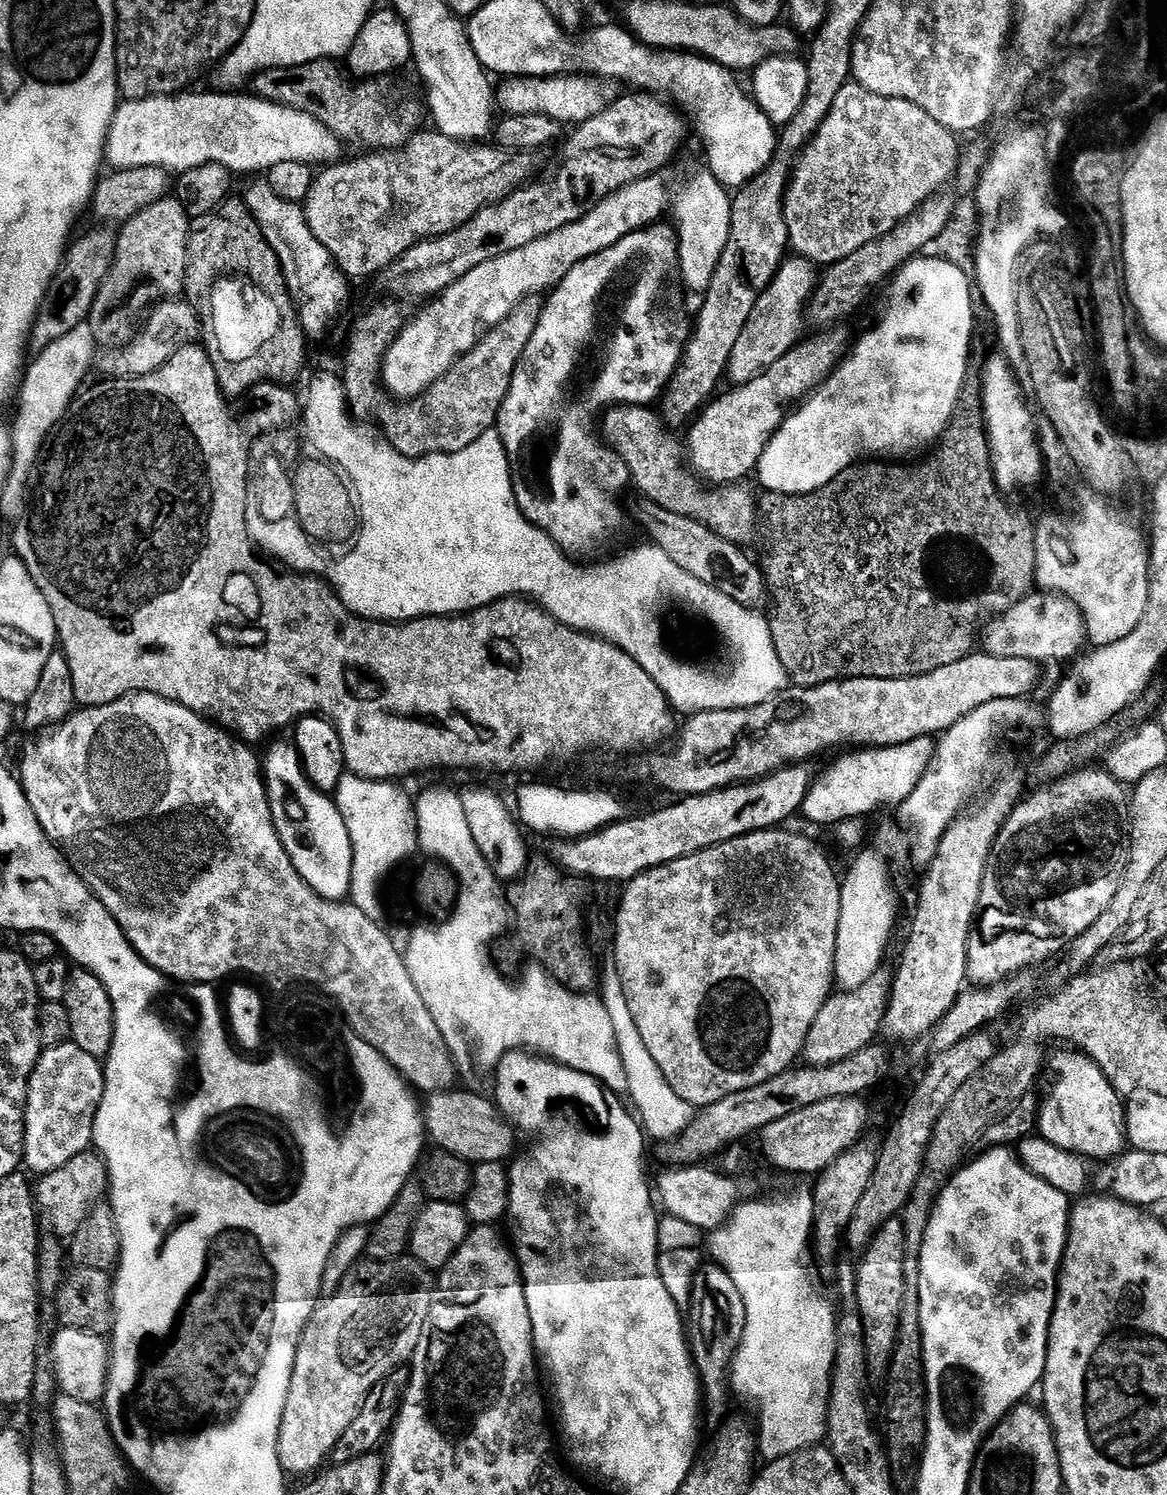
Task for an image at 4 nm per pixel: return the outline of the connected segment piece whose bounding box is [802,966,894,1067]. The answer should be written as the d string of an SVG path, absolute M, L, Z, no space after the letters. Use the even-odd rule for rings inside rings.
M881 967L864 986L857 990L838 992L828 998L823 1010L819 1012L812 1035L802 1053L803 1059L806 1058L805 1061L811 1067L828 1066L844 1061L871 1045L879 1037L879 1028L894 987L894 974L888 968Z

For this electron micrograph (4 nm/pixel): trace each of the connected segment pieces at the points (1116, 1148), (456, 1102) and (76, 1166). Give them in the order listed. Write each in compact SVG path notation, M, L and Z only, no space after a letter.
M1080 1050L1069 1051L1062 1053L1056 1060L1056 1072L1060 1075L1056 1080L1056 1108L1060 1111L1060 1124L1065 1128L1063 1143L1077 1155L1085 1158L1121 1157L1129 1147L1125 1101L1120 1101L1120 1096L1116 1093L1115 1086L1108 1081L1107 1074L1088 1057L1088 1054Z
M460 1091L433 1093L429 1097L430 1110L426 1112L426 1124L431 1141L433 1138L445 1153L458 1155L480 1166L505 1161L514 1148L513 1125L501 1120L499 1105L491 1097Z
M89 1150L82 1155L72 1158L64 1167L57 1168L52 1172L45 1173L40 1179L41 1182L36 1186L37 1205L44 1211L48 1210L50 1220L55 1230L64 1235L70 1236L81 1230L87 1225L86 1220L89 1218L94 1206L105 1196L108 1190L108 1184L112 1181L110 1170L104 1167L105 1159L95 1151Z

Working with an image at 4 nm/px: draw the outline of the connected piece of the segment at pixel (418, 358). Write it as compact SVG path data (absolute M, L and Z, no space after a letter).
M659 171L638 179L638 181L630 183L613 195L608 196L604 201L593 205L578 220L568 223L562 228L552 231L524 247L520 247L520 249L504 252L494 259L488 259L468 272L462 282L464 286L468 285L474 289L477 298L474 306L479 310L479 314L477 314L471 300L466 298L463 300L462 306L444 308L439 313L430 312L426 316L416 319L412 324L407 323L393 339L393 343L388 350L384 366L386 386L388 384L392 391L404 396L402 398L406 400L423 395L426 389L432 388L438 381L444 379L456 366L458 359L463 358L466 353L472 352L473 346L479 343L481 335L479 318L490 328L507 323L513 315L513 313L511 314L512 308L526 296L536 294L548 287L548 289L556 287L578 264L608 248L615 247L626 236L657 223L663 217L661 215L664 212L664 194L666 192L664 175L663 171Z

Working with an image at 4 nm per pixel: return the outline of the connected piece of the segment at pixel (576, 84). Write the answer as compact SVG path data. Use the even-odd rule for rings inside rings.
M591 74L592 76L580 75L521 76L505 79L503 81L505 84L498 88L499 107L501 109L504 107L508 116L546 114L561 122L567 122L567 120L581 122L594 118L612 103L614 92L612 92L611 86L607 84L607 82L609 83L607 79L596 74Z

